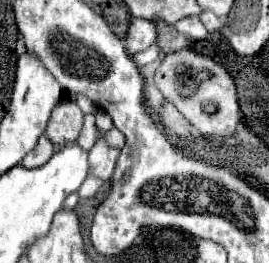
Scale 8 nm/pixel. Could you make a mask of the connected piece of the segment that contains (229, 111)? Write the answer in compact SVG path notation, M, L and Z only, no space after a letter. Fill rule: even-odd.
M191 49L171 51L163 57L161 65L155 71L155 85L159 87L163 97L171 101L179 109L179 113L203 135L229 137L235 133L241 119L235 83L227 69L215 63L211 57L199 55Z

